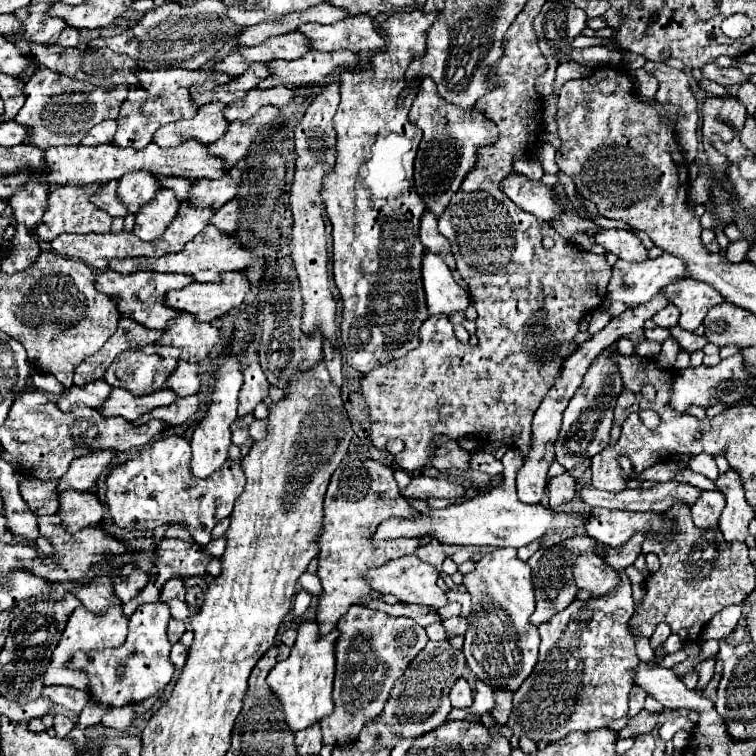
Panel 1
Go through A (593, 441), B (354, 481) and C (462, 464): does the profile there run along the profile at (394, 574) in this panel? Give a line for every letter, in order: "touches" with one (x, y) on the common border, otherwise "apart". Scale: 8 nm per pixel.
A: apart
B: touches (381, 566)
C: apart

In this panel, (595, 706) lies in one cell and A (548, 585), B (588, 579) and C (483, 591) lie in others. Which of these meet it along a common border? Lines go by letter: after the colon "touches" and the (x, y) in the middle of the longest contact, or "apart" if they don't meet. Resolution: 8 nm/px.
A: touches (555, 613)
B: touches (611, 591)
C: touches (535, 663)

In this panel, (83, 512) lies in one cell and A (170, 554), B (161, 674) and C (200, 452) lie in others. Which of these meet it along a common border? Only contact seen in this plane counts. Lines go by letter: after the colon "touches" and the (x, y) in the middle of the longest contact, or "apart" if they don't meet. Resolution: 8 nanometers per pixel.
A: apart
B: apart
C: apart

